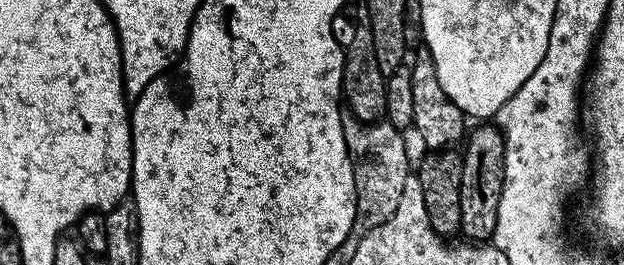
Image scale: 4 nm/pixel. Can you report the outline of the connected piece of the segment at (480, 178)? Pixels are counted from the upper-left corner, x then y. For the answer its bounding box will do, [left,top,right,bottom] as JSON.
[460,122,504,242]

